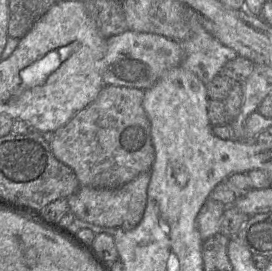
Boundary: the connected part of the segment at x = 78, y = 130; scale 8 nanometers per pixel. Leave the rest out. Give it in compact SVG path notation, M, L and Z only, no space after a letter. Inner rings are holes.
M105 85L92 103L53 132L51 151L74 171L80 186L114 189L151 170L154 147L151 124L142 104L144 91Z

